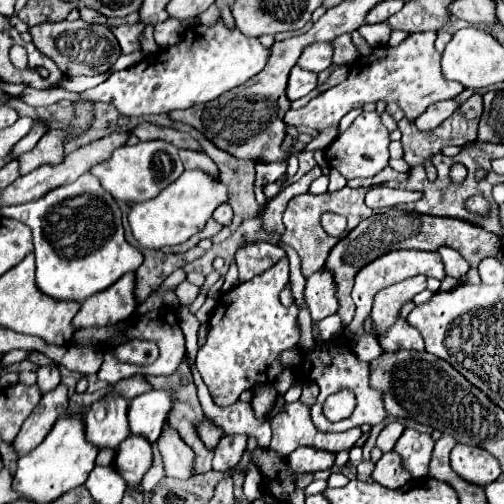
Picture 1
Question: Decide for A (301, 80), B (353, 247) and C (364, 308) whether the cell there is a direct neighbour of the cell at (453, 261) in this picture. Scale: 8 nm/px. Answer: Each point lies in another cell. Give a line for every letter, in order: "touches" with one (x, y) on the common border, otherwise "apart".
A: apart
B: touches (457, 252)
C: touches (442, 261)

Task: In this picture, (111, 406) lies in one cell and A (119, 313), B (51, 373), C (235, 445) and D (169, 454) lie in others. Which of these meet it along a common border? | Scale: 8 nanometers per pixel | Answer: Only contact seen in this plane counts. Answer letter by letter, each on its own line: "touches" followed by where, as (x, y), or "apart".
A: apart
B: apart
C: apart
D: apart

